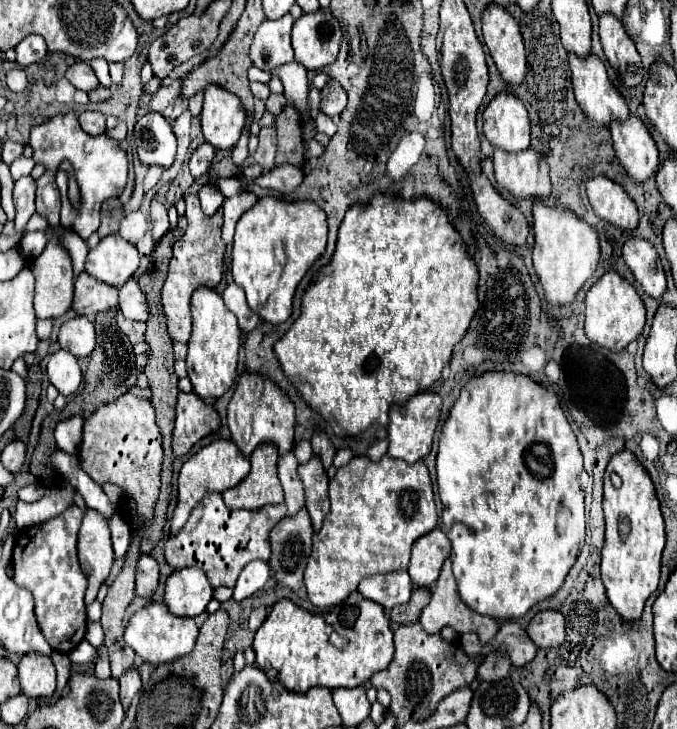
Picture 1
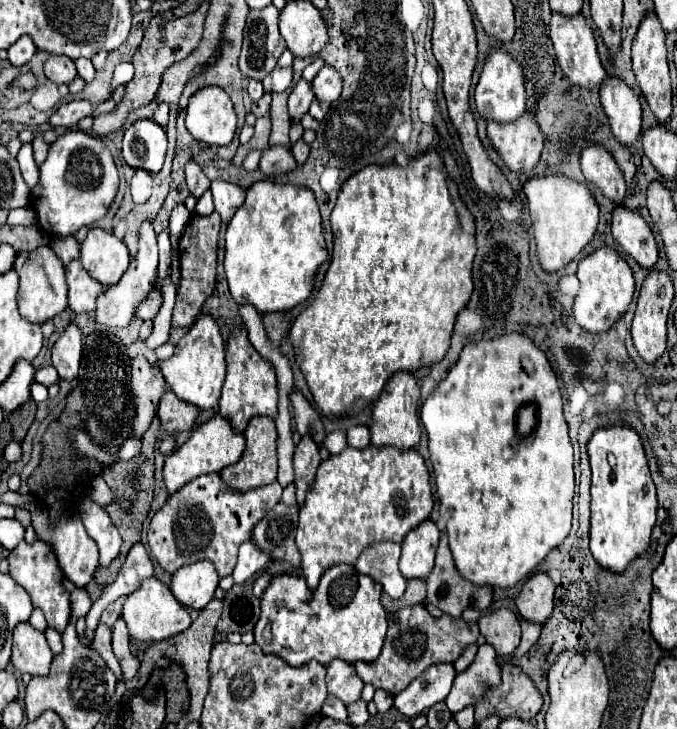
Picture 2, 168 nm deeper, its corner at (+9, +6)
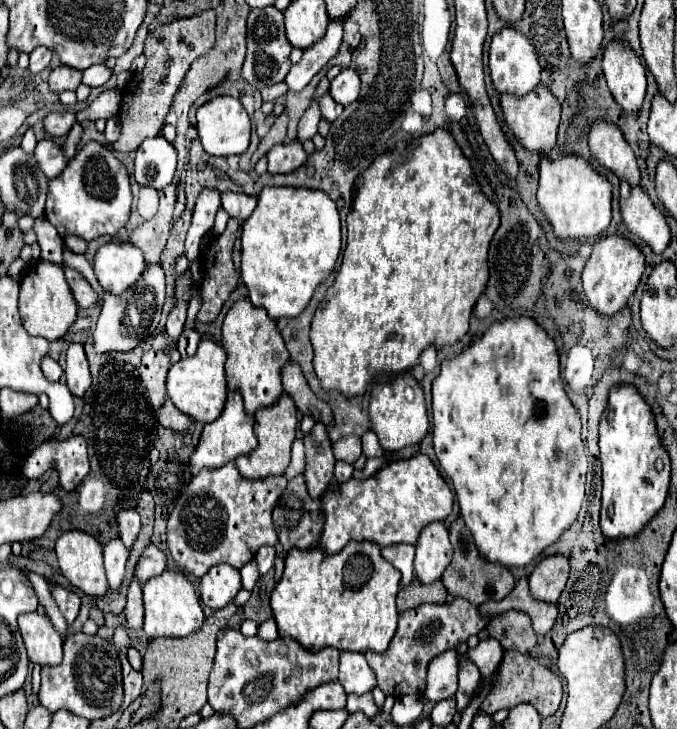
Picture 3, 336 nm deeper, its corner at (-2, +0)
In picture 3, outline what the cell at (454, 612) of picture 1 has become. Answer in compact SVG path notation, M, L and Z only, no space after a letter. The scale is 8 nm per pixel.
M456 518L452 522L452 526L450 526L450 542L454 546L454 558L452 558L452 562L448 564L448 568L442 574L444 586L446 586L450 596L466 598L472 604L484 604L488 600L502 600L514 590L516 580L514 580L512 572L504 570L504 566L496 566L496 562L484 562L484 558L480 558L480 552L476 550L476 544L472 542L472 534L464 526L462 518Z

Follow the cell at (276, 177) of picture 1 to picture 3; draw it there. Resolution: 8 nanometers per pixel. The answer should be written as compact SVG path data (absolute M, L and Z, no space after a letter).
M296 140L296 142L286 142L280 146L274 146L266 154L266 158L268 158L268 172L288 174L288 172L294 172L296 168L300 168L306 162L308 154L302 148L302 144Z

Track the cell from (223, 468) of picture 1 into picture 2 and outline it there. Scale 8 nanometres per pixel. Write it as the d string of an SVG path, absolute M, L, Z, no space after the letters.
M215 414L211 420L197 426L191 432L191 438L181 448L177 448L173 454L167 456L163 476L165 476L165 486L167 486L169 496L173 496L185 482L195 480L201 474L221 472L221 468L225 468L229 464L235 464L243 456L243 450L245 450L243 434L233 432L231 424L225 422L219 414Z

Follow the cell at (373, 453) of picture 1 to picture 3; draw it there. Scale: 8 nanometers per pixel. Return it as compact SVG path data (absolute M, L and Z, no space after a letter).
M368 430L364 436L362 436L362 446L364 446L364 456L366 458L374 458L374 456L384 456L386 450L380 446L376 434L372 430Z

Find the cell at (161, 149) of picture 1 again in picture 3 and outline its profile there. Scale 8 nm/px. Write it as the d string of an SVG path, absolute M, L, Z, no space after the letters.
M164 136L148 138L134 156L134 178L140 186L162 190L172 182L176 150Z

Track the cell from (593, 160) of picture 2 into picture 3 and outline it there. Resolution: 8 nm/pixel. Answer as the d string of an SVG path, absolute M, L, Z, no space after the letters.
M608 120L592 122L588 142L592 154L602 162L604 168L612 170L620 180L628 180L630 186L638 186L640 170L634 150L628 146L622 130L616 124Z

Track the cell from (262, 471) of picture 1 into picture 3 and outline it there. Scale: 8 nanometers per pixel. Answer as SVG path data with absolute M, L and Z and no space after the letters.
M282 394L280 402L276 402L276 406L268 406L268 410L256 410L254 418L256 418L254 434L258 436L258 446L250 454L236 458L240 474L250 480L284 474L286 466L290 464L290 448L296 438L296 424L298 424L296 404L292 402L290 396Z

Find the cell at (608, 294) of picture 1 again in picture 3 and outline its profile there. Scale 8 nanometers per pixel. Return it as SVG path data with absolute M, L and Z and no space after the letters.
M618 234L602 236L594 244L592 254L582 272L582 284L590 306L602 316L616 314L616 310L620 310L634 294L642 274L644 274L644 256L642 250L632 240Z

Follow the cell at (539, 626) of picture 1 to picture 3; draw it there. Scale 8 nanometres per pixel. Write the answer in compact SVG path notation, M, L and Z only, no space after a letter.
M554 554L554 556L540 560L540 564L534 568L534 572L528 578L530 592L538 600L558 602L558 598L566 586L568 570L570 570L568 556L564 556L564 554Z

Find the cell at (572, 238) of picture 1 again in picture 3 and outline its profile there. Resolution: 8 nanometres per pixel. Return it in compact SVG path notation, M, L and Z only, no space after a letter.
M564 154L556 160L544 156L538 164L540 184L538 184L538 204L548 216L554 234L560 238L590 238L600 236L612 218L612 186L600 176L586 158L578 154Z

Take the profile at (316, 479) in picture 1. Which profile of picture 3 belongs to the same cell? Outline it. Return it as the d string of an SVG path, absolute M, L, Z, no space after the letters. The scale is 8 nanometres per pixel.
M316 422L314 428L304 436L306 448L306 486L312 498L320 498L334 478L336 458L332 454L332 440L322 422Z

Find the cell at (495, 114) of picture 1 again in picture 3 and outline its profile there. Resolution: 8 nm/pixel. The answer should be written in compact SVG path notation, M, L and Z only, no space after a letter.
M504 26L492 36L488 58L490 58L488 66L490 66L492 84L494 84L498 94L510 92L516 96L524 96L526 92L530 92L540 82L540 64L538 64L536 52L534 52L530 40L520 30L516 30L514 26Z

